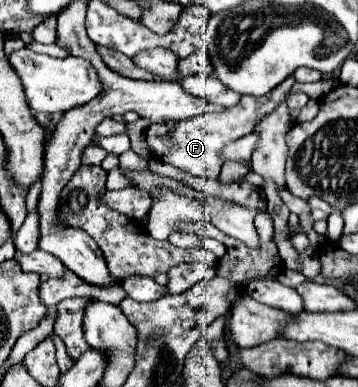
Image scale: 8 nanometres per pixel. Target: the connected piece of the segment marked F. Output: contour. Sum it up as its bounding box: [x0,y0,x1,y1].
[145,76,295,180]

